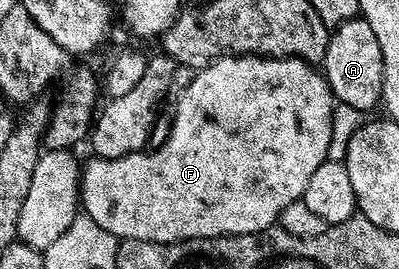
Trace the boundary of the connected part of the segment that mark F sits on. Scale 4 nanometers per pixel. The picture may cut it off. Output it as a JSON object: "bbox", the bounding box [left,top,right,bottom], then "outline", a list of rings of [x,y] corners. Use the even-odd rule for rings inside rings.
{"bbox":[79,55,335,243],"outline":[[[222,55],[220,59],[216,59],[209,67],[202,67],[196,72],[197,75],[185,87],[185,92],[181,95],[181,100],[177,103],[177,112],[173,115],[173,128],[169,131],[169,140],[162,145],[158,151],[149,151],[150,149],[142,149],[134,151],[132,155],[124,155],[118,159],[98,159],[90,158],[90,163],[84,164],[83,170],[80,172],[80,194],[79,203],[83,208],[84,214],[91,217],[91,221],[95,221],[95,225],[99,225],[103,229],[107,229],[107,233],[117,236],[118,240],[123,239],[142,239],[148,243],[180,243],[182,239],[206,239],[212,235],[254,235],[256,231],[268,232],[270,228],[278,222],[279,216],[283,208],[292,203],[298,202],[304,196],[307,189],[307,181],[311,181],[311,173],[315,173],[315,169],[319,169],[319,165],[323,165],[327,161],[327,145],[332,135],[332,115],[335,106],[333,91],[329,87],[329,82],[325,80],[324,74],[320,70],[317,71],[312,67],[312,62],[306,61],[301,57],[286,57],[283,59],[271,59],[259,55]]]}

